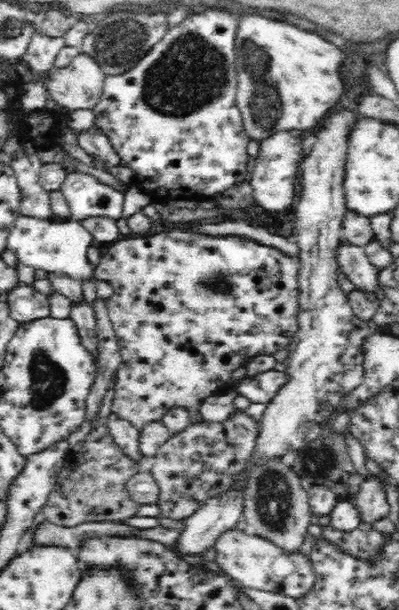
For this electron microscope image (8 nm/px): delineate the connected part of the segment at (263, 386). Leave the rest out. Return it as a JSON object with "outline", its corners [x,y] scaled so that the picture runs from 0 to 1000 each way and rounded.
{"outline":[[[662,608],[634,620],[612,620],[591,631],[574,634],[596,643],[596,648],[619,651],[632,661],[664,661],[692,648],[692,643],[729,621],[719,608]]]}

